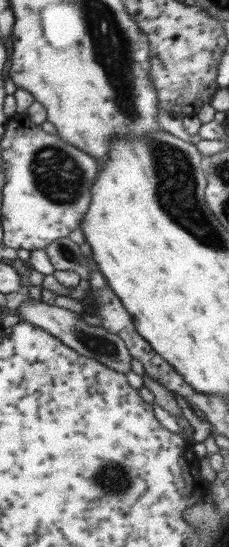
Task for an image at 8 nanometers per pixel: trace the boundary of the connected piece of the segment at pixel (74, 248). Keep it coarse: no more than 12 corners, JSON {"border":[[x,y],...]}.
{"border":[[69,238],[44,251],[55,270],[75,271],[84,280],[100,271]]}

